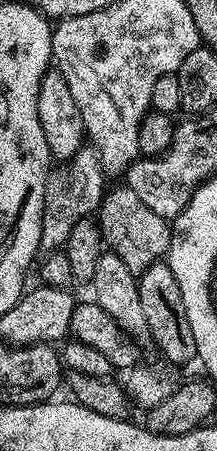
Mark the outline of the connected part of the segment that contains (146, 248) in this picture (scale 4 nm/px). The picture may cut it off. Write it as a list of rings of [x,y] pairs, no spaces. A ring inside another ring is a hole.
[[[119,185],[112,191],[110,188],[104,194],[97,212],[97,222],[104,244],[121,257],[137,277],[154,263],[160,262],[171,249],[172,224],[157,217],[157,213],[153,213],[153,209],[149,209],[149,205],[145,205],[145,201],[141,201],[141,197],[137,197],[137,193],[126,185]]]

